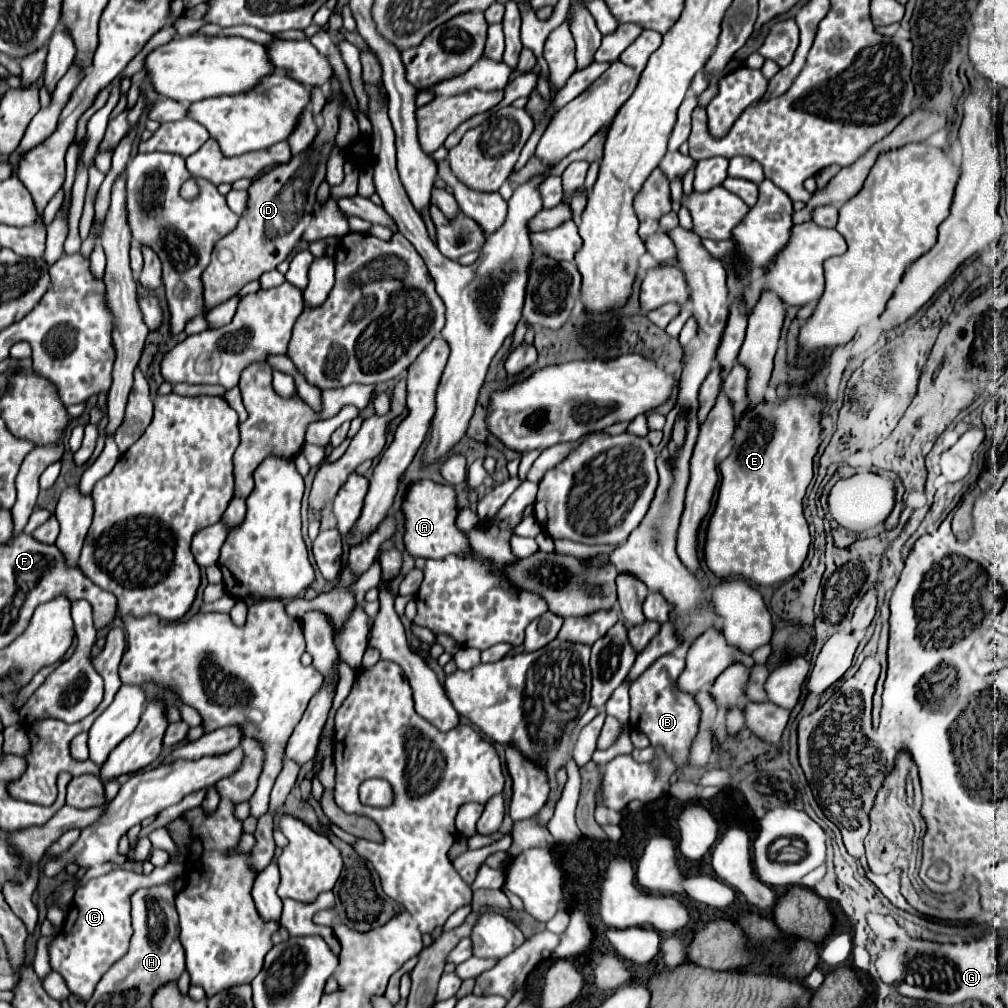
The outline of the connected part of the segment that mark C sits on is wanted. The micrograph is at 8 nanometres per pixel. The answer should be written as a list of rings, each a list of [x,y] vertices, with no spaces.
[[[170,860],[164,868],[154,868],[154,872],[148,876],[116,868],[76,890],[74,902],[66,914],[66,920],[58,936],[48,944],[50,968],[62,974],[72,994],[88,1000],[96,988],[96,982],[110,970],[110,966],[116,960],[120,960],[126,954],[132,936],[130,896],[138,888],[160,886],[182,874],[184,874],[184,862],[174,862],[174,860]]]

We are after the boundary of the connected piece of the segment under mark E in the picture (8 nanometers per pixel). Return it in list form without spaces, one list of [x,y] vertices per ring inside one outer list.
[[[790,398],[780,406],[760,404],[742,416],[734,438],[734,452],[720,464],[722,484],[718,492],[716,510],[710,518],[706,532],[706,566],[718,578],[742,576],[760,586],[772,586],[794,576],[808,554],[810,532],[802,512],[802,498],[812,480],[812,460],[822,442],[820,426],[820,398]]]

